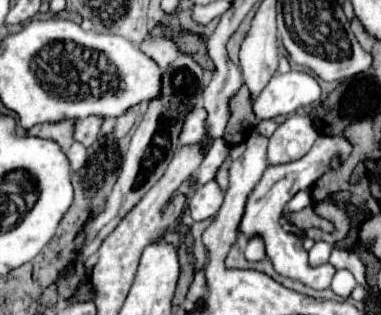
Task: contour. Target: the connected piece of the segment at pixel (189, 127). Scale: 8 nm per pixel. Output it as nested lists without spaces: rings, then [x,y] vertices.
[[[193,107],[193,111],[189,111],[189,115],[185,115],[185,123],[181,127],[181,135],[179,135],[179,145],[181,147],[191,147],[191,145],[199,145],[201,151],[207,155],[213,141],[205,141],[209,131],[209,125],[205,123],[205,109],[203,107]]]

